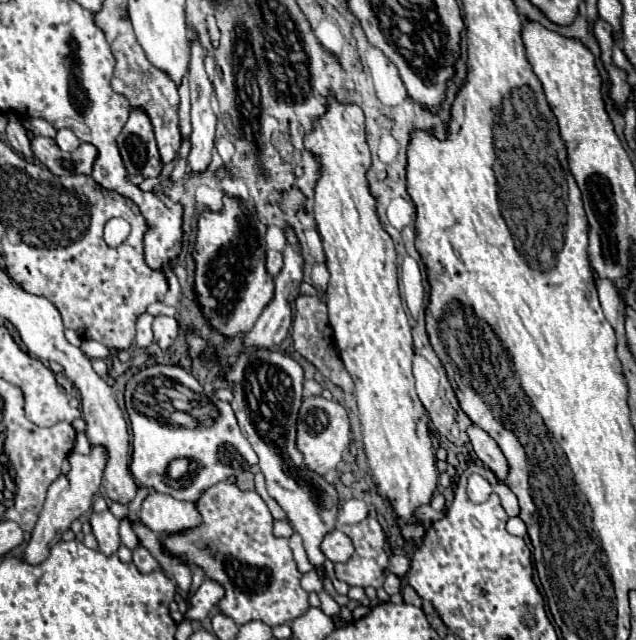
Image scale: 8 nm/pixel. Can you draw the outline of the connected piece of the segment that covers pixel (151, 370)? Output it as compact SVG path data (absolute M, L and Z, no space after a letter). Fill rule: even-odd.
M149 366L143 368L137 376L133 376L126 384L124 392L124 400L126 410L129 415L131 432L133 432L133 456L131 456L131 474L135 476L135 480L151 490L157 490L161 494L169 494L177 500L189 500L195 502L207 488L211 488L217 482L227 480L229 476L235 476L243 470L249 470L253 464L257 464L257 454L253 452L249 440L241 434L237 420L231 416L231 424L213 424L211 428L205 426L197 426L193 430L185 430L185 428L169 428L165 424L159 424L157 420L151 420L143 414L139 414L133 406L133 394L139 383L144 383L150 378L164 376L180 382L192 391L203 394L204 390L197 380L189 374L189 372L179 368L179 366ZM225 450L227 452L221 452ZM173 458L189 458L197 464L197 470L191 476L191 484L185 488L171 488L165 482L165 470L169 466L169 462Z

